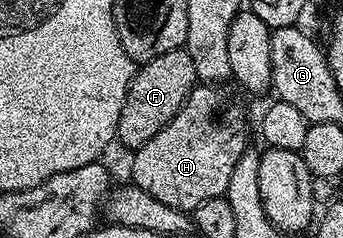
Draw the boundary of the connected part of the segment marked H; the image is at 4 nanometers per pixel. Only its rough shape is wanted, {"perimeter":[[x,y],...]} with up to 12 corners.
{"perimeter":[[200,83],[132,157],[185,211],[223,197],[250,148],[240,101]]}

